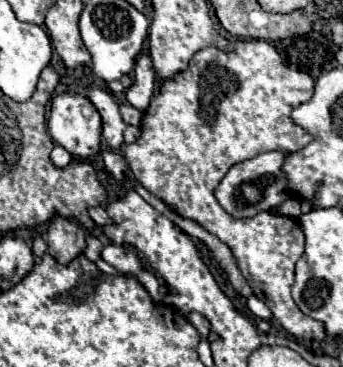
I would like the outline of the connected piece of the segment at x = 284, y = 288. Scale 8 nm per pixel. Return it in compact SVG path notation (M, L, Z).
M234 40L230 52L216 46L202 48L186 70L160 82L158 94L142 116L142 134L124 148L124 158L148 192L170 204L180 216L198 222L232 250L254 296L272 310L286 332L300 340L322 342L324 324L306 316L290 294L294 266L304 252L300 222L268 210L252 218L232 218L216 198L216 188L230 166L264 150L298 152L314 140L290 116L298 104L312 98L314 84L308 72L288 68L266 40Z

